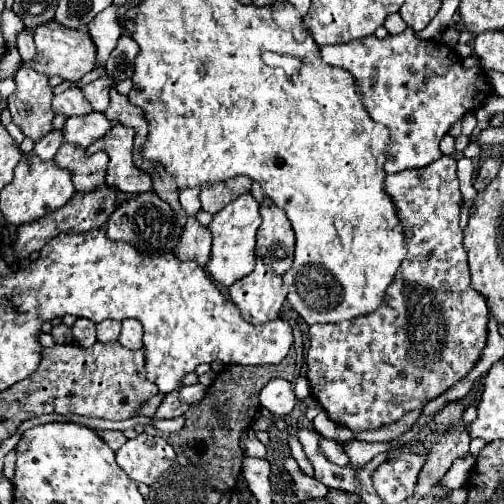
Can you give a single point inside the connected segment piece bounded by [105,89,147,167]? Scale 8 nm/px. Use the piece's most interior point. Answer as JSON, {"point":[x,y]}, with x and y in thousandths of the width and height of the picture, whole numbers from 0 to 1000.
{"point":[240,218]}

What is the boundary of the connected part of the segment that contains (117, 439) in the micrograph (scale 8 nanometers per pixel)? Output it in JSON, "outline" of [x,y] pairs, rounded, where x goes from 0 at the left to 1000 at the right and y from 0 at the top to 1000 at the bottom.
{"outline":[[[200,855],[200,871],[204,871],[224,895],[232,895],[232,891],[252,875],[240,855]]]}

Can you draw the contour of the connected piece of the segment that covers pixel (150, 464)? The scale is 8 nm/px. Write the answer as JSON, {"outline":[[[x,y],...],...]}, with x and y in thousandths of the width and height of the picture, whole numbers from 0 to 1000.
{"outline":[[[280,859],[232,895],[236,927],[272,958],[304,962],[347,915],[343,887],[315,863]]]}

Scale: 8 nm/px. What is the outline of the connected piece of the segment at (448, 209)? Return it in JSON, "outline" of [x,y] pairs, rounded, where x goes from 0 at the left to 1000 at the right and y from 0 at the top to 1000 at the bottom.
{"outline":[[[879,308],[847,335],[764,351],[760,371],[800,446],[808,490],[784,558],[740,621],[613,653],[617,688],[605,720],[617,784],[677,847],[724,855],[776,843],[808,815],[895,772],[954,712],[970,617],[958,585],[931,565],[927,498],[911,450],[919,391],[903,339],[907,319]]]}

